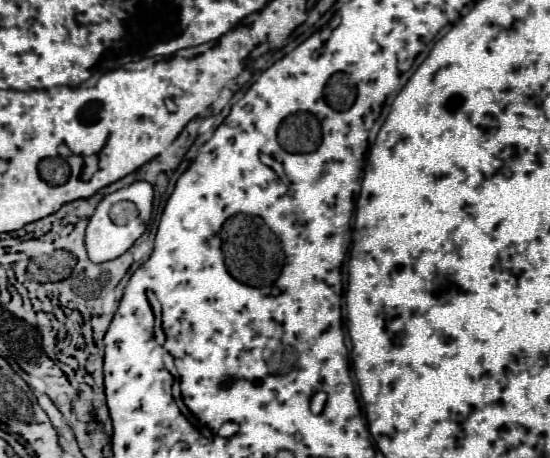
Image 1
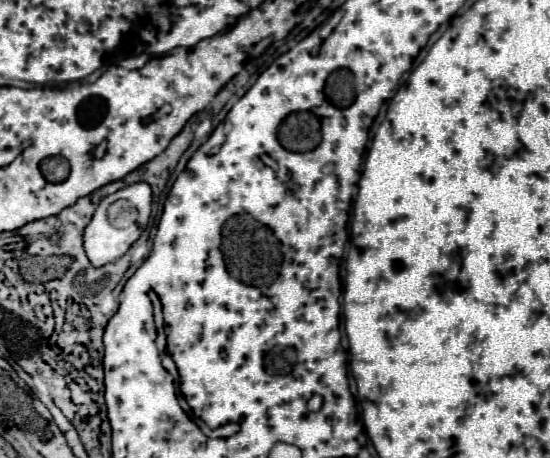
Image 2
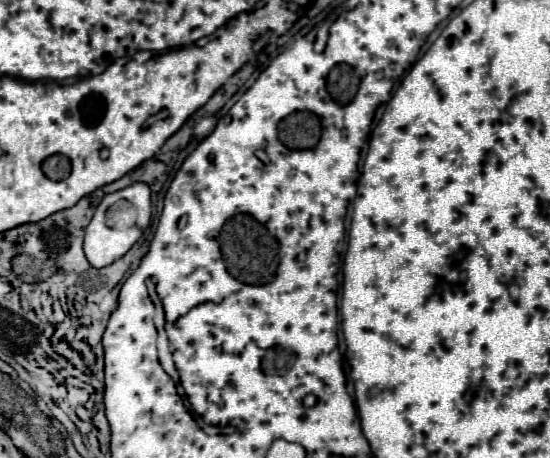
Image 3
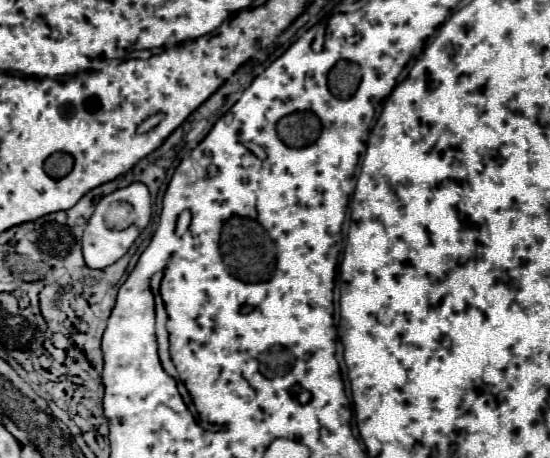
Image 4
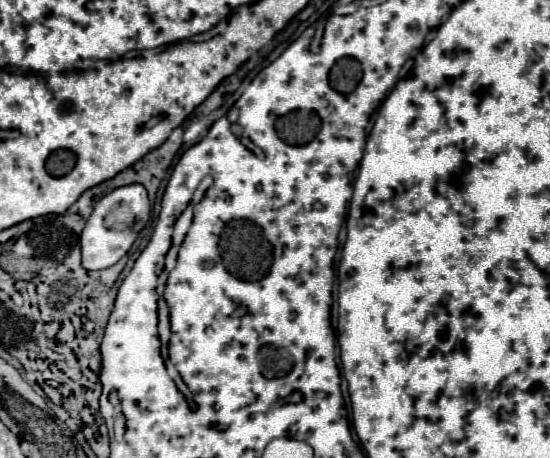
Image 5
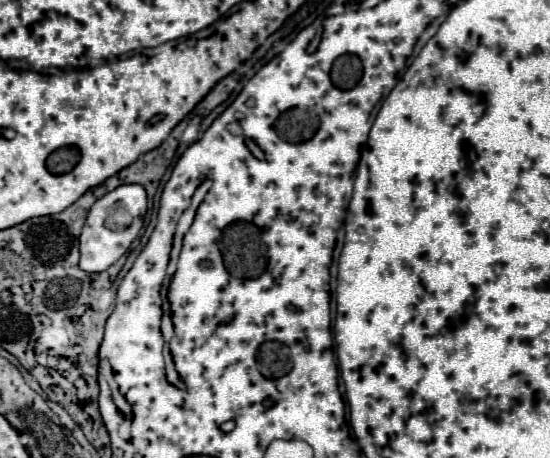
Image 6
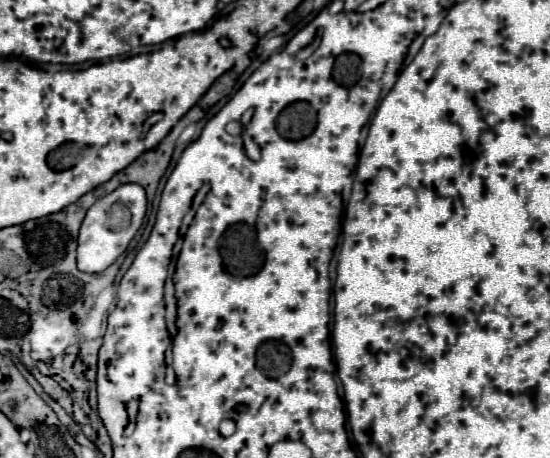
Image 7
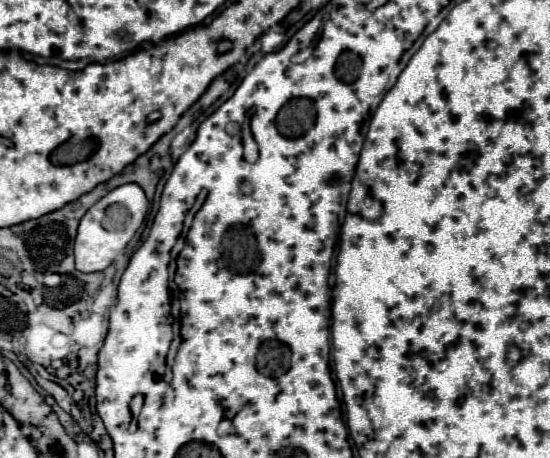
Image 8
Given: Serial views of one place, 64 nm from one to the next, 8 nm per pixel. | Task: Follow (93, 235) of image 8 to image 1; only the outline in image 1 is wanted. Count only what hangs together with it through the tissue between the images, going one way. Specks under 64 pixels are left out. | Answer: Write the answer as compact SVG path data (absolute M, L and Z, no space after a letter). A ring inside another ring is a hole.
M134 182L126 188L120 188L112 194L108 194L98 204L98 208L92 214L88 228L86 228L88 258L92 262L100 264L100 262L108 262L108 260L122 256L144 234L146 224L152 214L152 198L154 198L154 190L152 190L152 184L148 184L148 182ZM142 214L148 214L148 216L142 220Z

